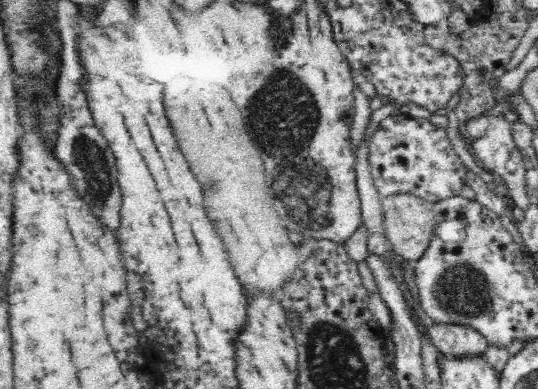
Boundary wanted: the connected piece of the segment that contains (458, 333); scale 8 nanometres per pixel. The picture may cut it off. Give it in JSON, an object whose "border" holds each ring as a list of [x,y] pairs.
{"border":[[[431,324],[430,336],[436,351],[444,358],[477,359],[480,357],[484,359],[488,352],[488,343],[476,334],[476,331],[468,330],[468,327]]]}

